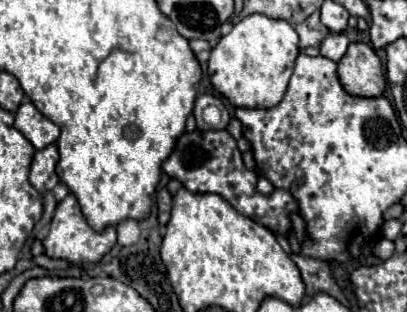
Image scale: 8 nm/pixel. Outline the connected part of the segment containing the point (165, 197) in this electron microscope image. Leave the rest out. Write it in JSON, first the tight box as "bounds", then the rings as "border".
{"bounds":[157,188,171,226],"border":[[[163,188],[157,192],[157,208],[159,208],[159,224],[165,226],[169,222],[169,212],[171,212],[171,194]]]}

